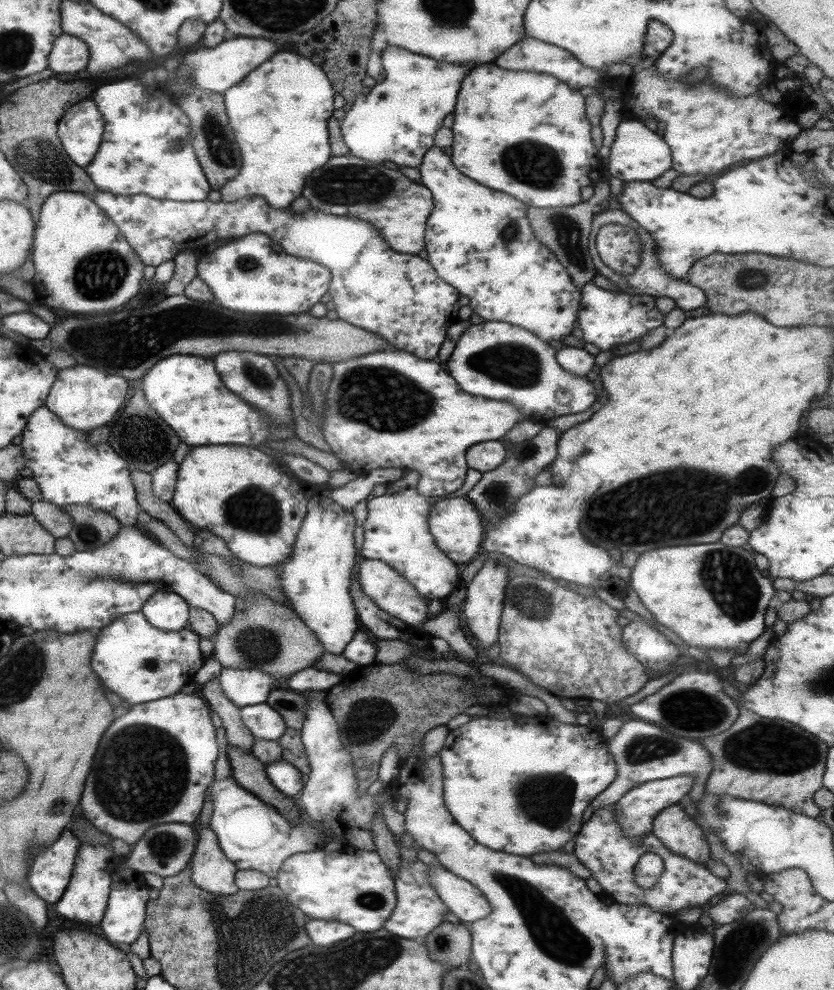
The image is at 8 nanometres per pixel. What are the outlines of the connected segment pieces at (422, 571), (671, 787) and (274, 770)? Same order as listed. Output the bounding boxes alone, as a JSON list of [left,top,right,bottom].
[[361,470,462,602],[614,774,694,840],[265,759,305,798]]

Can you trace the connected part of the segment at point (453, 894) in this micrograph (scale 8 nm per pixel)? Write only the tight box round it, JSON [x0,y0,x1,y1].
[429,864,492,924]

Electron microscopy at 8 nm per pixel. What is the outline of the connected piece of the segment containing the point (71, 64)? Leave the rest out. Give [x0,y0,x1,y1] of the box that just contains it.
[49,33,90,73]

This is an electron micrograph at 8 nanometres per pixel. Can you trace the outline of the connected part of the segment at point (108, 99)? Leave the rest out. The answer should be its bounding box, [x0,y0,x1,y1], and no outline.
[86,80,210,202]

